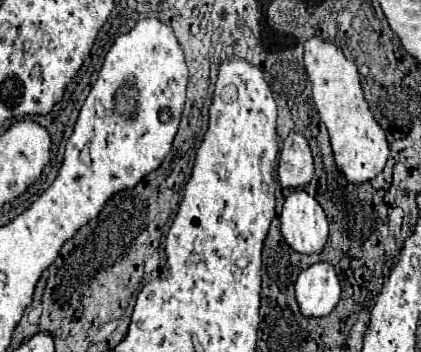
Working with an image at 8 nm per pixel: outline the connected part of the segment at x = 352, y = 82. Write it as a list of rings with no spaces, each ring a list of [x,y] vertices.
[[[320,36],[306,40],[304,64],[312,84],[312,102],[330,134],[336,166],[350,182],[366,182],[376,178],[388,160],[388,142],[386,132],[372,118],[372,112],[364,100],[356,64],[348,60],[334,42]]]

